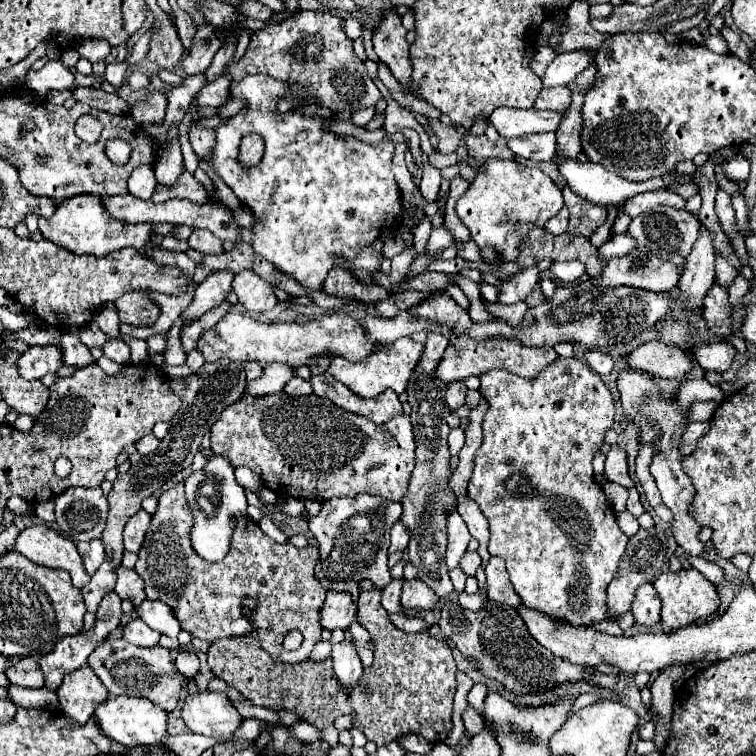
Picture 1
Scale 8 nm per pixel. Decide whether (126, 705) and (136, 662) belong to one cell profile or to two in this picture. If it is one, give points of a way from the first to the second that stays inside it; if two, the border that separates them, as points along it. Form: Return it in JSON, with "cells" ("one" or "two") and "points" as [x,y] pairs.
{"cells":"two","points":[[109,697],[126,695],[148,698],[148,700],[155,702],[160,708],[163,708],[167,713]]}

